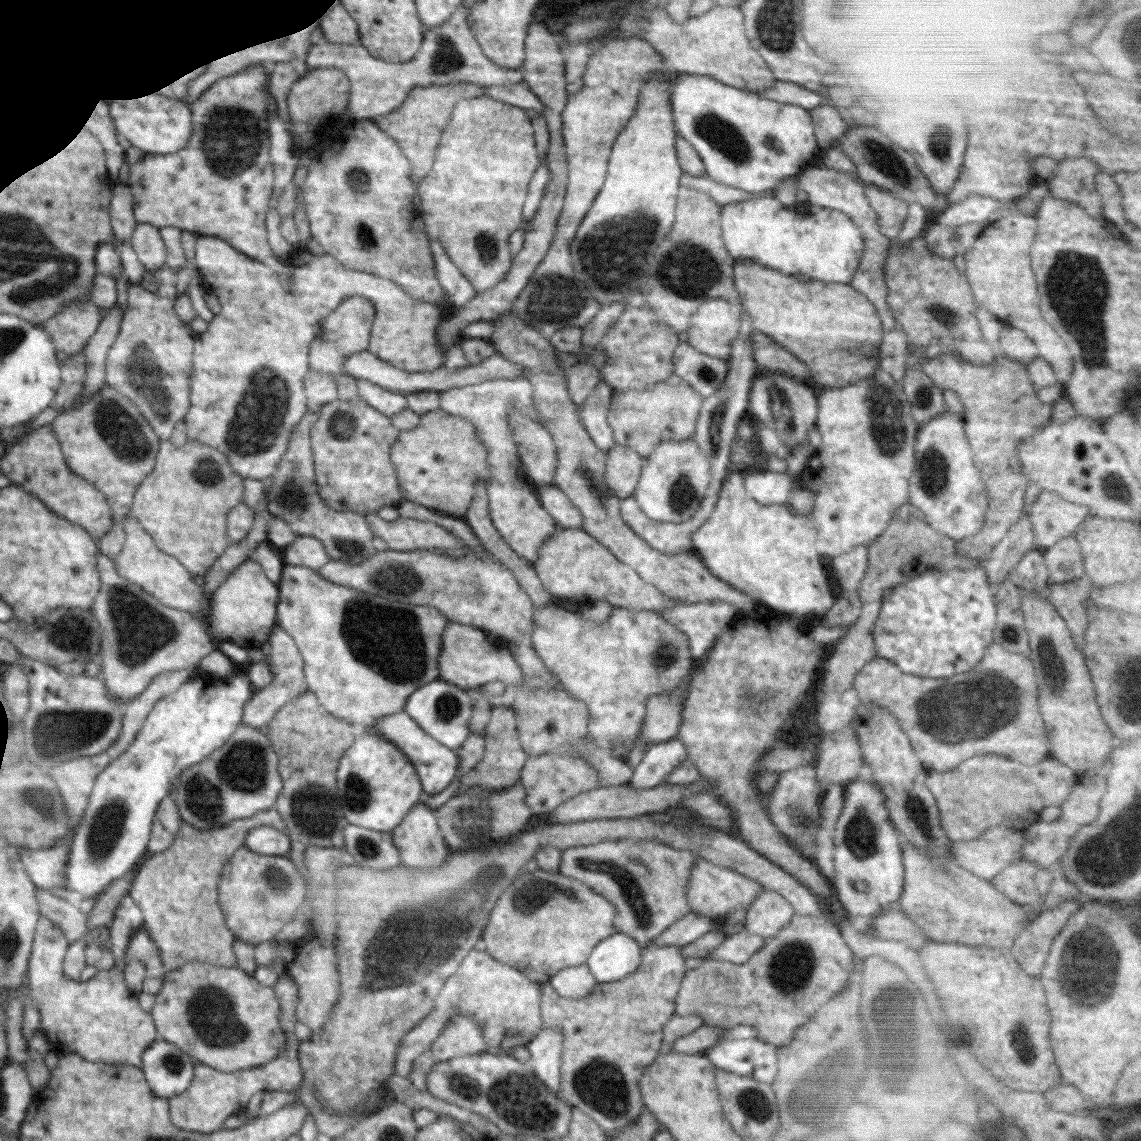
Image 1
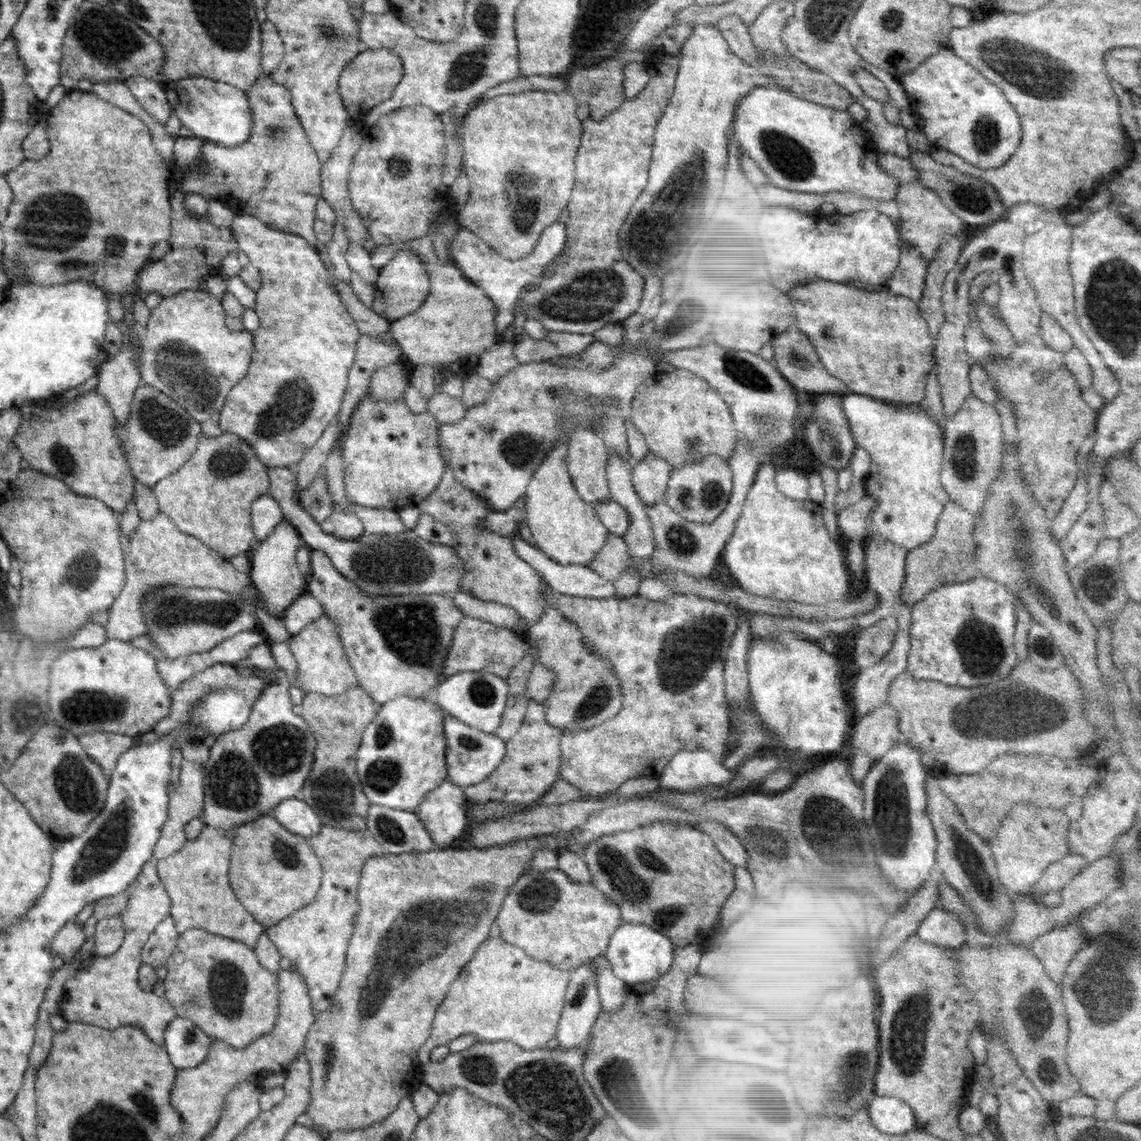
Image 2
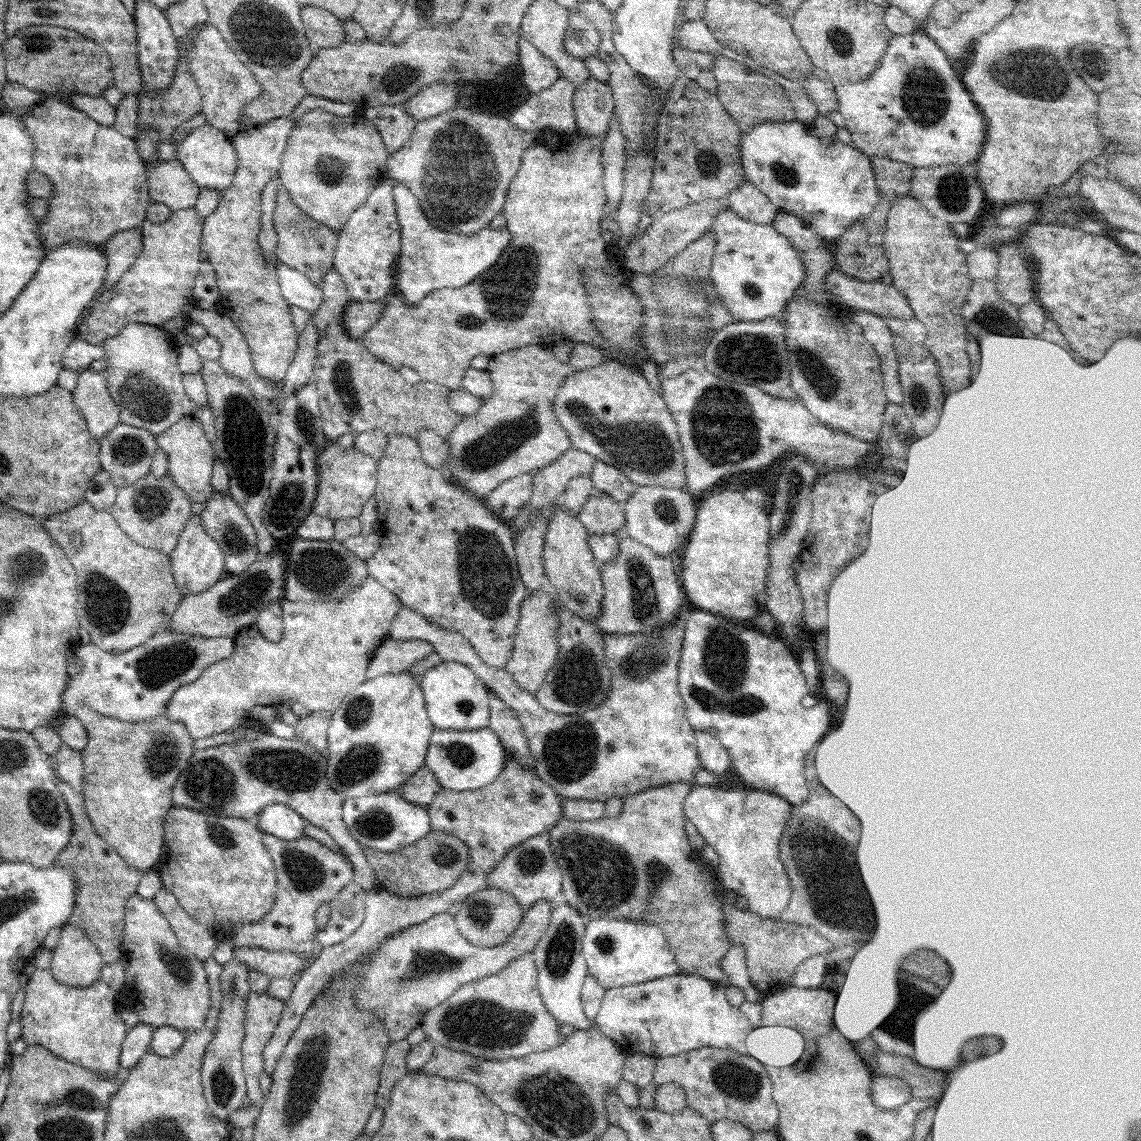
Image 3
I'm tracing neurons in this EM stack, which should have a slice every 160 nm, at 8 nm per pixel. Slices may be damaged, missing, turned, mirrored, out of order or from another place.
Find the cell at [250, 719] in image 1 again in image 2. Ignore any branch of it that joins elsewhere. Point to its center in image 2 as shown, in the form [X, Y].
[324, 668]

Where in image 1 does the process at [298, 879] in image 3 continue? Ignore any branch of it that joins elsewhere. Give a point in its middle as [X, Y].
[306, 944]

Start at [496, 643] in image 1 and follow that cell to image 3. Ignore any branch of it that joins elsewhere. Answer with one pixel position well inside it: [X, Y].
[393, 657]

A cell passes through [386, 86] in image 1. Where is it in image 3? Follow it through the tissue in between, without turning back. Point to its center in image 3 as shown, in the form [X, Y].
[432, 1]

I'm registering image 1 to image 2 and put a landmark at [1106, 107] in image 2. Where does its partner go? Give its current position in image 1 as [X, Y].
[1058, 98]

